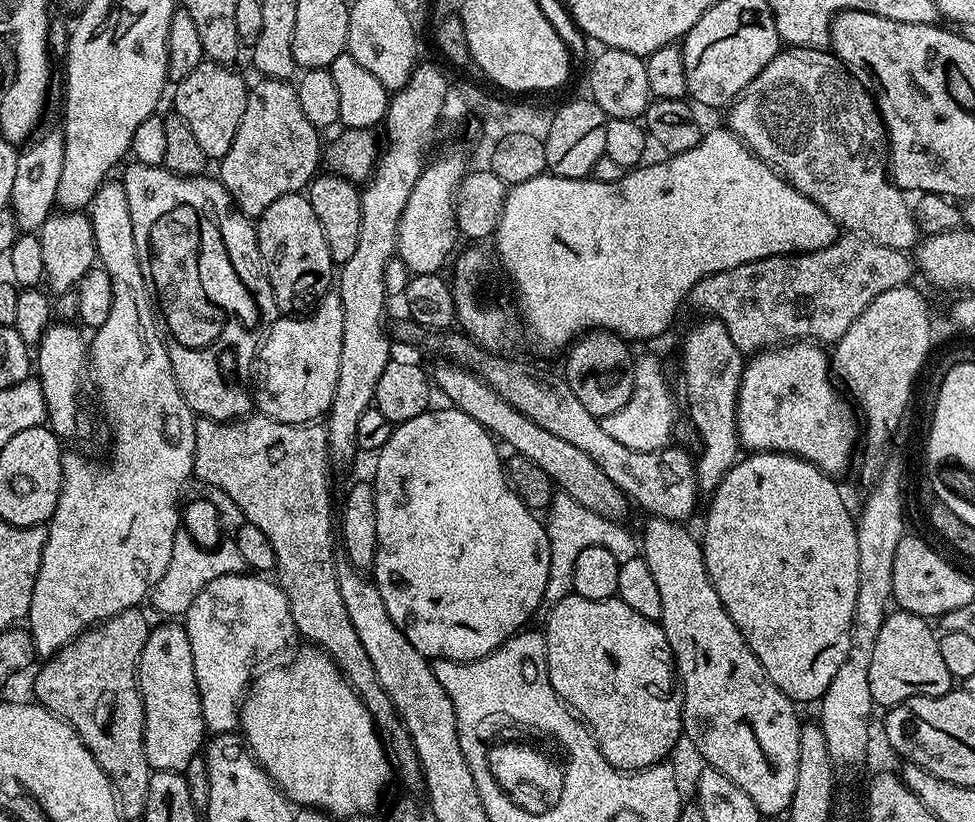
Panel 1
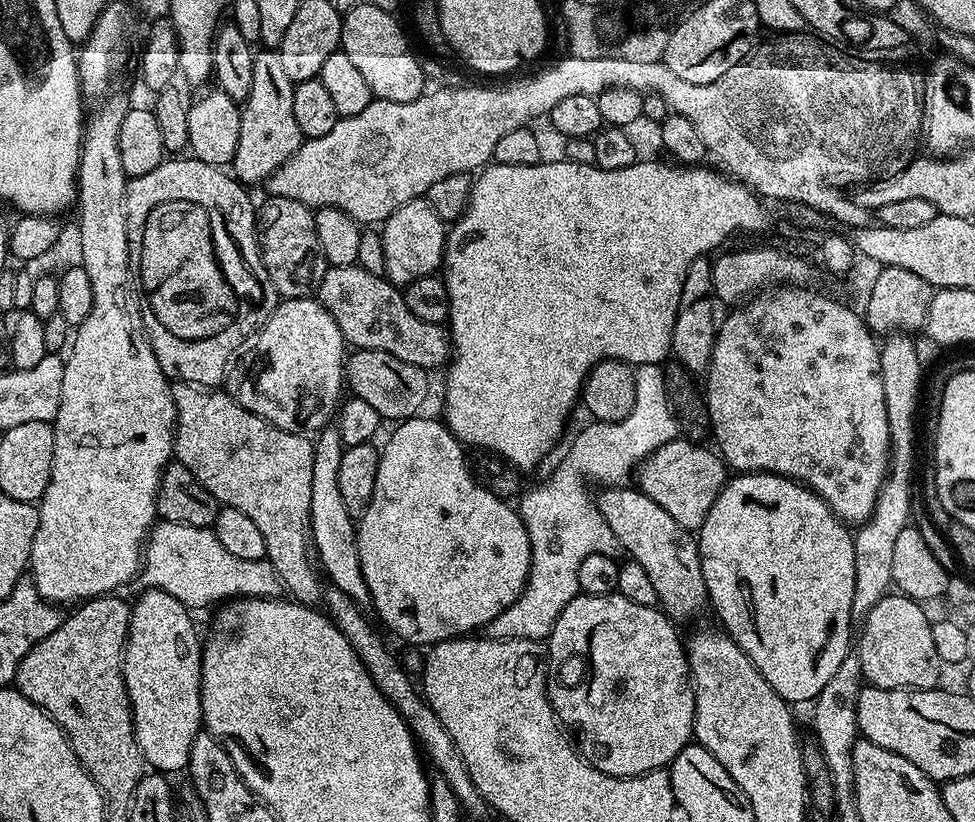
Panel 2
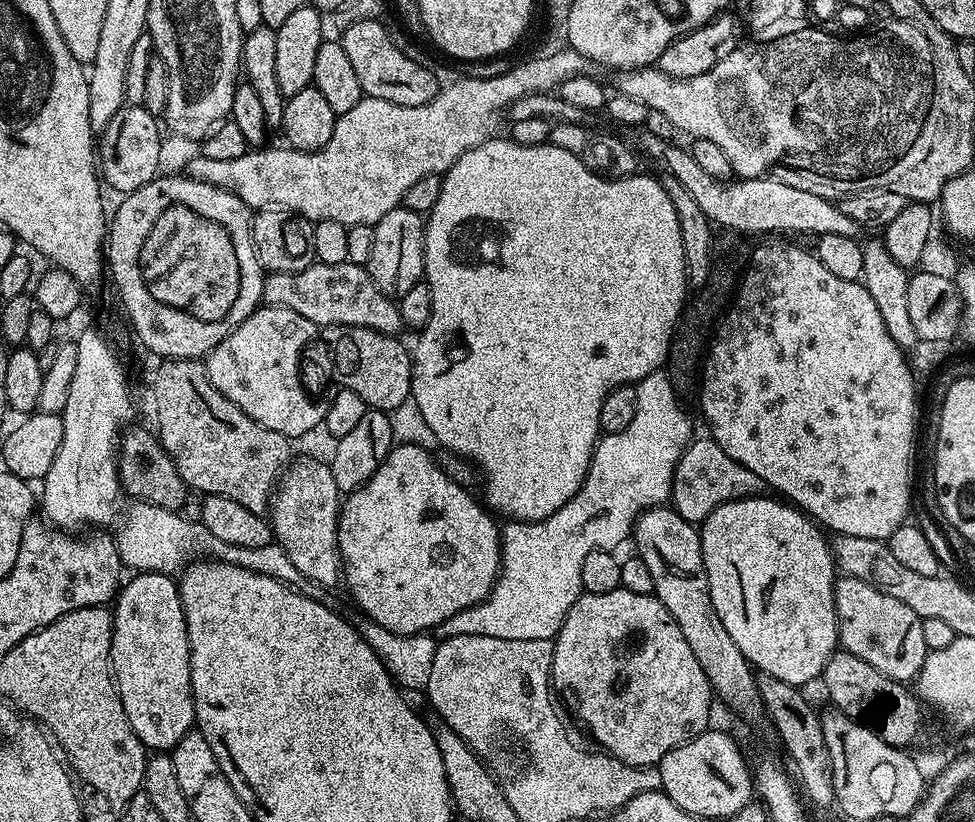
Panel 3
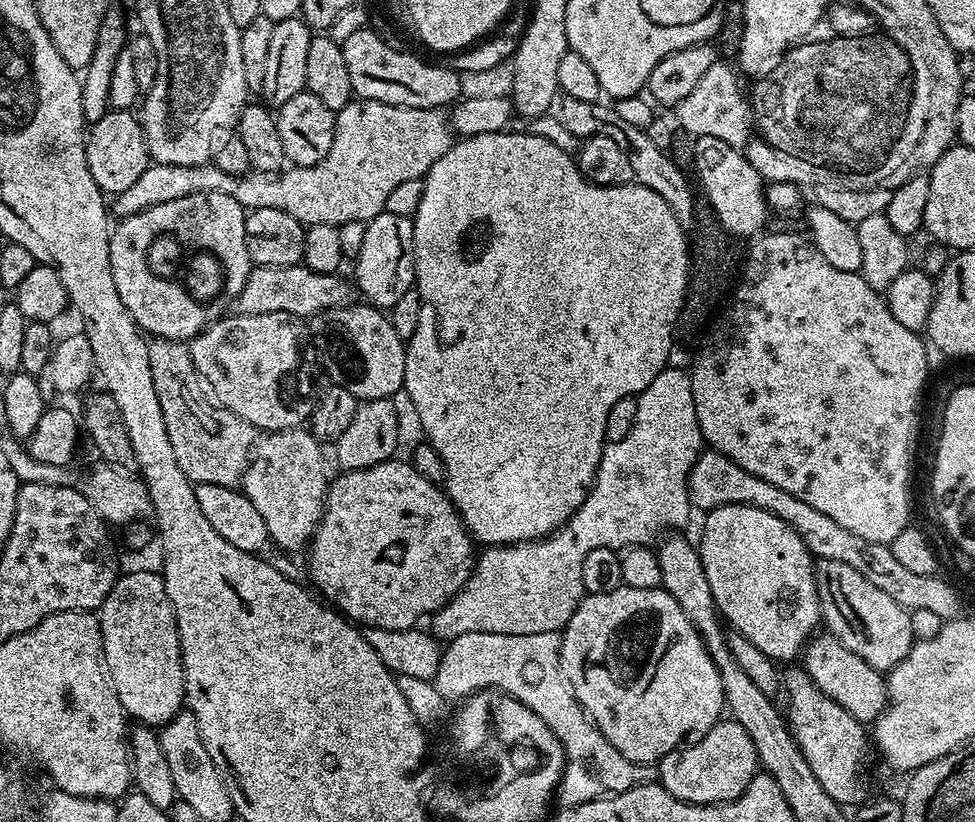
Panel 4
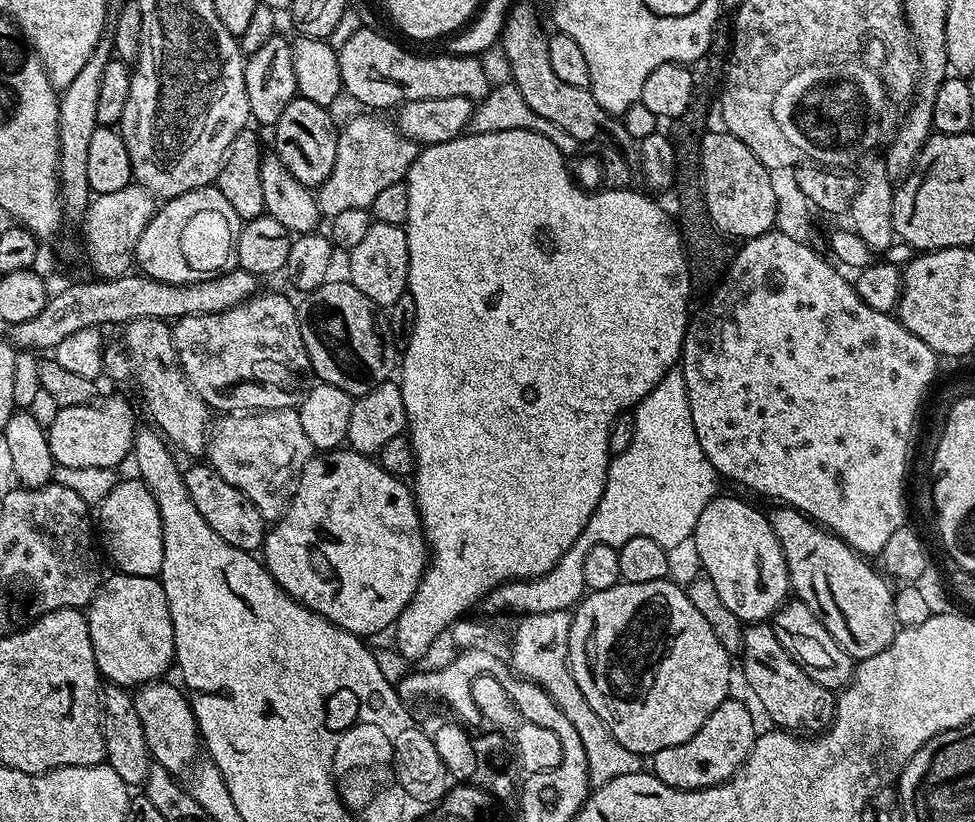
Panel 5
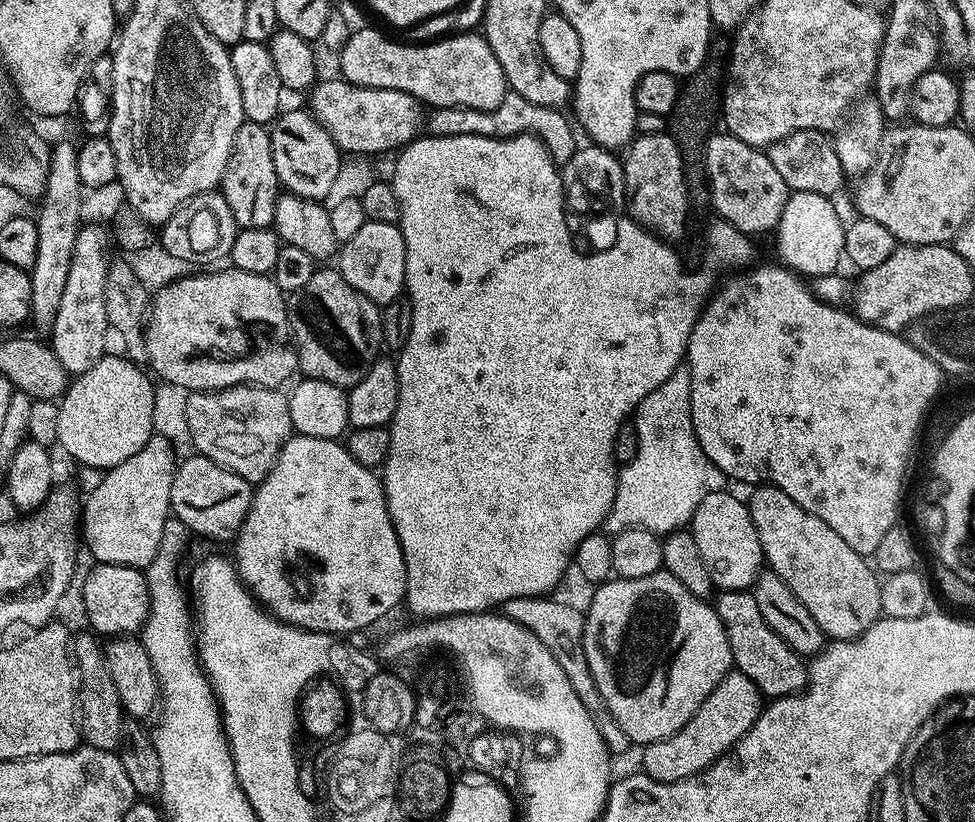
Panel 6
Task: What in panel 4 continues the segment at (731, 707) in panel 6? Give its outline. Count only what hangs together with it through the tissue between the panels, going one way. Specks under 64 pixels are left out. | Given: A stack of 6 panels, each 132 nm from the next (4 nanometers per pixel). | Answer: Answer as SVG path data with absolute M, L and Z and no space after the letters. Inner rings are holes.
M721 719L707 734L666 754L658 762L658 783L674 798L691 804L721 804L736 800L758 772L758 757L750 734L737 720Z

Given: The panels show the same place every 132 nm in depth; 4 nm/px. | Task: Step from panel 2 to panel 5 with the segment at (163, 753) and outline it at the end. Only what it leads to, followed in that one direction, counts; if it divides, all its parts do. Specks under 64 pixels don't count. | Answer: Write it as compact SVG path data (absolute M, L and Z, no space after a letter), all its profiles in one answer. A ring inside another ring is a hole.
M122 571L112 575L116 576L105 579L86 605L96 667L107 681L121 686L163 677L164 671L173 667L176 654L166 590L154 576L135 576Z

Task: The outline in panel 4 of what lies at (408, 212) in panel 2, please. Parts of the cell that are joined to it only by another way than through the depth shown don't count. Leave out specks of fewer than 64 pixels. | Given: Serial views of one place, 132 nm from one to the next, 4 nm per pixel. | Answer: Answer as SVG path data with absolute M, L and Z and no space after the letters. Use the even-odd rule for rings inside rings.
M382 211L366 223L366 239L362 250L354 257L356 284L367 303L381 309L391 310L394 302L406 294L416 282L414 266L414 226L407 216Z

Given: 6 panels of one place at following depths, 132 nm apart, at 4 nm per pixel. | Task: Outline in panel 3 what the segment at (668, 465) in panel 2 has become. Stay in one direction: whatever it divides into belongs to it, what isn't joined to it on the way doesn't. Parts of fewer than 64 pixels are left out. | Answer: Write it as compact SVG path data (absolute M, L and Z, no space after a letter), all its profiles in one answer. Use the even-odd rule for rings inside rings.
M696 438L689 443L676 467L670 504L679 516L689 520L691 524L699 525L714 510L718 510L720 504L763 496L765 492L764 480L758 478L754 470L746 470L742 462L734 462L734 458L730 458L730 454L726 454L726 450L722 450L722 446L718 446L715 440Z

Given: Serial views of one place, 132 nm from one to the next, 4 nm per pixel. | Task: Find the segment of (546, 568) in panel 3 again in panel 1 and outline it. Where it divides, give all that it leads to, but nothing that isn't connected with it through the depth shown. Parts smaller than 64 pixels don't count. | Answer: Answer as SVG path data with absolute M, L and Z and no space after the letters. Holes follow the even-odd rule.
M637 355L634 360L634 394L630 394L630 402L626 402L622 410L603 417L606 434L610 434L614 442L630 446L630 450L653 452L672 440L672 427L677 420L678 411L672 401L672 388L663 378L661 365L661 361L656 361L652 356ZM563 494L552 497L550 507L547 509L546 527L548 529L548 541L550 542L550 578L546 582L546 594L544 604L551 606L557 604L564 596L572 592L572 571L574 562L586 546L602 546L618 558L618 562L630 562L632 556L637 555L638 544L632 541L632 536L624 526L602 526L602 521L594 510L586 510L574 502L574 498ZM604 527L604 528L600 528Z

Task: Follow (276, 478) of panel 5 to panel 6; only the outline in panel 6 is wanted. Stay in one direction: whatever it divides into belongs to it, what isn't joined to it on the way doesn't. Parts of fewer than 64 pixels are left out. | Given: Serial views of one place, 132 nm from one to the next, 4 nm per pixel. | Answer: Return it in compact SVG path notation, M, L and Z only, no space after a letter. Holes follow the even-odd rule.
M234 384L231 388L217 388L215 390L207 390L205 392L187 393L188 401L184 404L184 420L188 423L188 436L192 439L192 444L199 455L210 458L214 462L218 462L218 466L229 468L234 474L238 474L242 478L246 478L249 482L259 482L267 476L269 469L272 468L273 462L276 460L277 453L280 452L281 445L293 433L293 426L290 422L290 406L288 405L287 395L283 391L274 388L262 388L259 384Z

